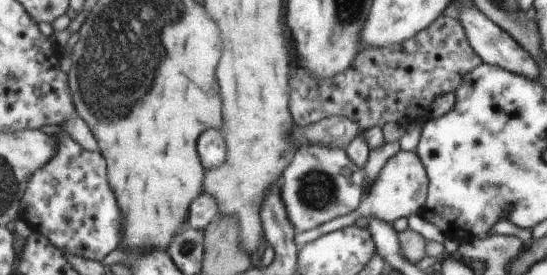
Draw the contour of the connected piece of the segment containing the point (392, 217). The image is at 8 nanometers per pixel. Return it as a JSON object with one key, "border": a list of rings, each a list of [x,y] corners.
{"border":[[[400,150],[398,155],[394,155],[386,167],[382,169],[380,177],[376,179],[374,187],[370,193],[365,194],[362,205],[352,215],[338,217],[334,221],[324,224],[326,233],[341,230],[354,225],[354,221],[358,221],[360,217],[376,217],[382,219],[386,223],[394,223],[397,219],[407,218],[410,215],[422,214],[427,204],[430,181],[424,162],[418,157],[418,152],[410,153],[410,151]]]}

